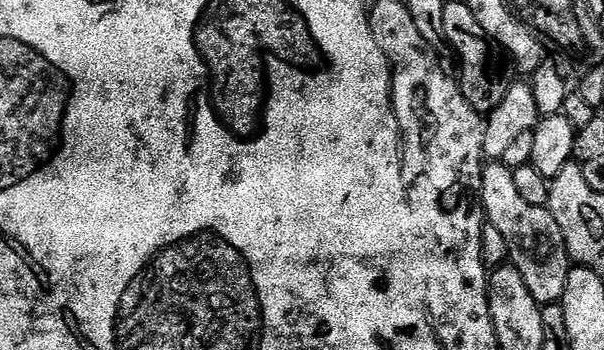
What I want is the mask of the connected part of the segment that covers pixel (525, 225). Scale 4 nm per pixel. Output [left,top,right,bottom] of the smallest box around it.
[482,162,572,306]

